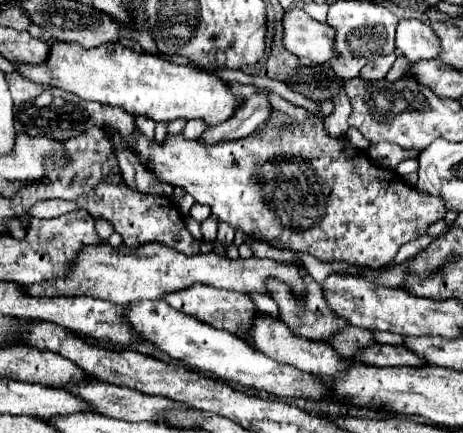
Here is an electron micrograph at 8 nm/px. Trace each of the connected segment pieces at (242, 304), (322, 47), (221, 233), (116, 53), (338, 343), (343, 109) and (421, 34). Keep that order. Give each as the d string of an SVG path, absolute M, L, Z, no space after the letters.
M192 284L190 288L184 288L180 292L168 292L162 296L162 300L166 300L172 308L176 308L188 316L196 316L200 322L212 324L214 328L228 330L236 336L246 336L246 330L250 328L252 318L256 316L256 308L246 294L224 292L224 290L212 288L208 284Z
M292 8L284 12L284 48L314 64L326 64L332 60L332 40L334 32L328 24L316 22L304 10Z
M220 222L218 226L218 234L215 239L213 252L220 255L226 255L226 248L234 242L234 228L230 224Z
M54 42L50 44L50 52L44 62L16 64L14 68L22 78L30 82L72 92L82 100L120 106L128 114L142 114L152 118L154 122L170 122L176 118L204 118L210 126L216 126L228 120L242 104L242 98L234 96L228 90L226 82L216 78L214 74L172 64L148 52L134 52L118 42L102 44L96 48L82 48L76 42Z
M346 326L344 330L334 334L326 342L332 348L336 348L336 354L340 354L340 356L354 356L358 350L372 344L374 338L372 338L370 330L362 330L362 328L356 328L356 326Z
M338 94L334 98L334 112L324 118L326 132L330 136L334 136L334 138L344 138L346 136L346 130L348 130L348 112L350 112L348 100L344 100L344 94Z
M400 20L396 28L396 54L406 56L412 62L438 58L440 44L428 22Z

